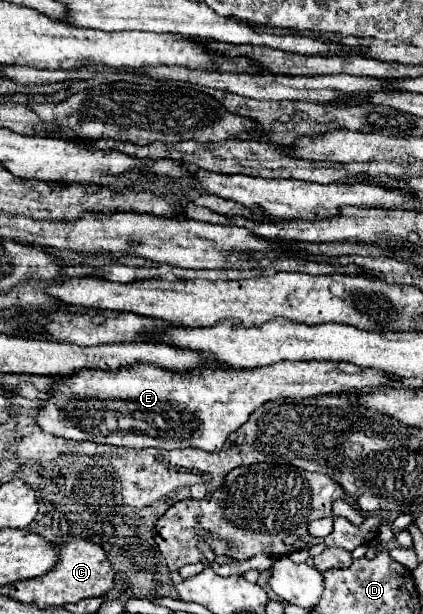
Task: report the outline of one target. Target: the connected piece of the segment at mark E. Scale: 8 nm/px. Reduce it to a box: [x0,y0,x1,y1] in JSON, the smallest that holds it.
[36,362,396,452]

